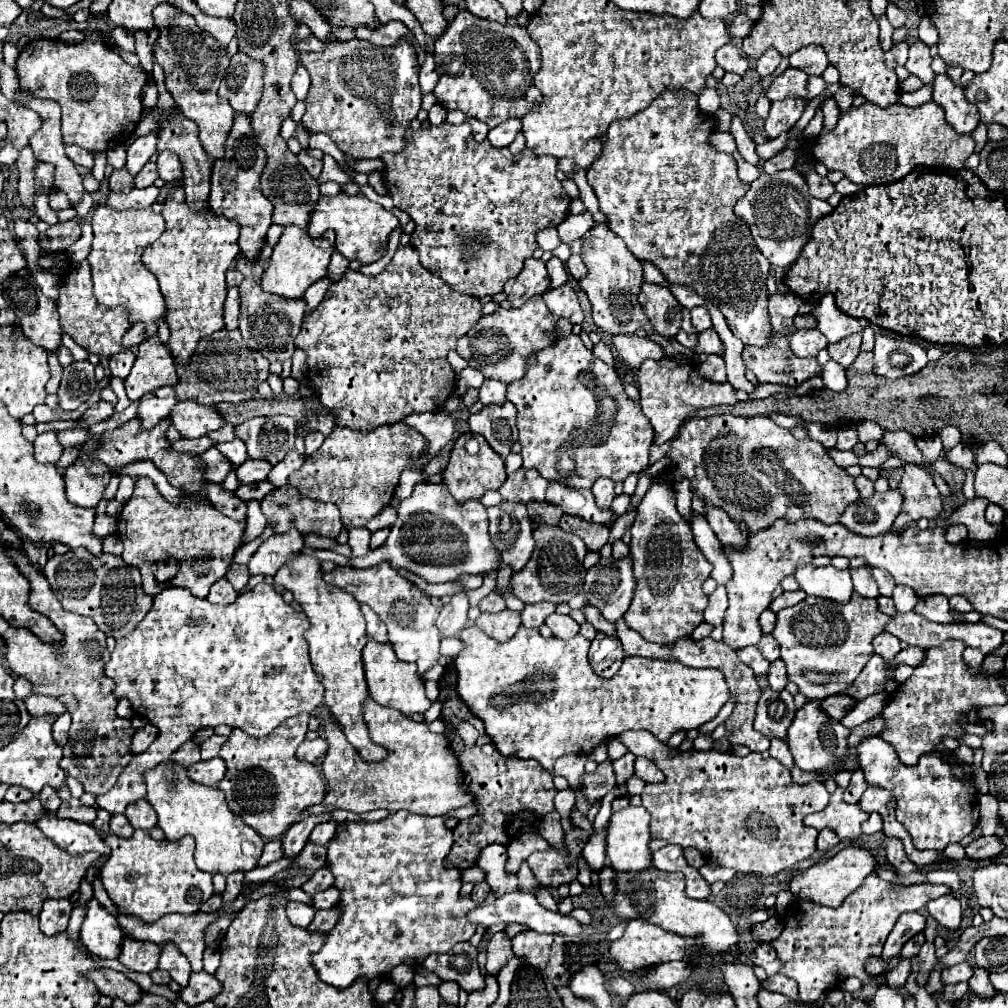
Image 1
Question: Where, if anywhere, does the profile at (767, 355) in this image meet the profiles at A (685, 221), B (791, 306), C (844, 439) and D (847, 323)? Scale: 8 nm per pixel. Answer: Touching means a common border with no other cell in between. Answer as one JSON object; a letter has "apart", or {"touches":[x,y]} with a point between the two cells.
{"A":{"touches":[759,346]},"B":{"touches":[780,332]},"C":"apart","D":"apart"}

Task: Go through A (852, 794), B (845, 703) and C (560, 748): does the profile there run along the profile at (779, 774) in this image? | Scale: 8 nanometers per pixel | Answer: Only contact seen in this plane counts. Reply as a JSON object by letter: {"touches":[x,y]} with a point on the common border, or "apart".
{"A":"apart","B":"apart","C":{"touches":[646,731]}}

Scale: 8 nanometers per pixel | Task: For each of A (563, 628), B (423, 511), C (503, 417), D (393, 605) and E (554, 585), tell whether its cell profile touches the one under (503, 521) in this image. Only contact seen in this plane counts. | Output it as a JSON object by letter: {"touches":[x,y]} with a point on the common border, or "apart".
{"A":"apart","B":{"touches":[491,538]},"C":"apart","D":"apart","E":{"touches":[532,550]}}

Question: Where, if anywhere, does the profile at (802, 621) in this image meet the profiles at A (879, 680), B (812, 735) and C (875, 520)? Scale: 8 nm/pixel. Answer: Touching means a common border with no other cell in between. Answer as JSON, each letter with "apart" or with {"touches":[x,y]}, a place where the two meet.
{"A":{"touches":[860,672]},"B":{"touches":[813,699]},"C":"apart"}

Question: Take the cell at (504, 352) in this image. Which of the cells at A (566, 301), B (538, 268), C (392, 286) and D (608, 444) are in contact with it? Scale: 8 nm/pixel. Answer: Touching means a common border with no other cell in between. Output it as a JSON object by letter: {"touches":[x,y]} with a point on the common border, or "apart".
{"A":{"touches":[554,314]},"B":{"touches":[526,300]},"C":{"touches":[467,331]},"D":{"touches":[534,353]}}

